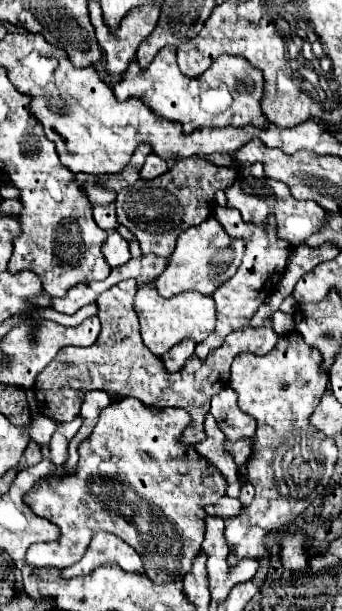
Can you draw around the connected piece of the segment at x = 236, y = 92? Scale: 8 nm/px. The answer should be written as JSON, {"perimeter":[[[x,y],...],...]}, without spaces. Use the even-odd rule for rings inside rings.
{"perimeter":[[[164,47],[150,67],[140,67],[136,61],[130,63],[130,69],[122,75],[120,83],[114,87],[114,95],[118,101],[124,101],[128,97],[142,99],[156,115],[166,117],[170,121],[182,121],[184,133],[190,133],[196,127],[242,127],[242,125],[254,125],[254,127],[266,127],[270,121],[266,121],[260,101],[264,97],[264,77],[260,69],[254,69],[244,57],[238,55],[220,55],[214,65],[202,73],[196,79],[190,79],[182,75],[177,59],[176,51],[172,47]],[[224,85],[230,93],[230,101],[222,99],[222,95],[216,93],[216,89]]]}

